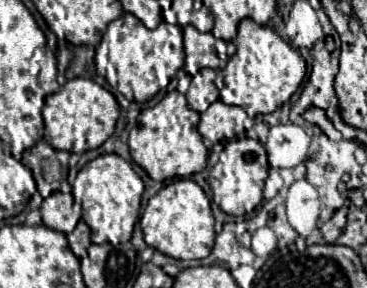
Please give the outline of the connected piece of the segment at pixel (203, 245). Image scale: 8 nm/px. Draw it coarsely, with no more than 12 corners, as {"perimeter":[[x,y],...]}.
{"perimeter":[[191,179],[153,195],[145,243],[173,259],[203,259],[215,231]]}

